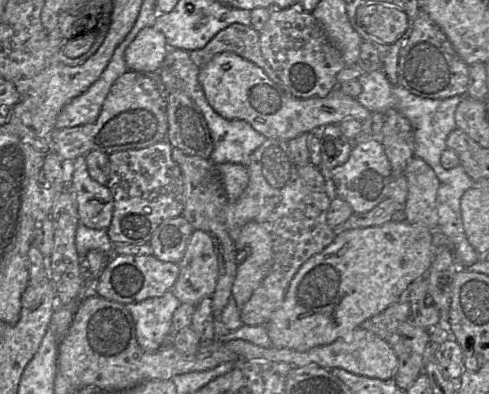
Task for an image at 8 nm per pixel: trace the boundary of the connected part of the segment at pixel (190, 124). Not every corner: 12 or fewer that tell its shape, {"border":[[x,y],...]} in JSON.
{"border":[[167,94],[173,148],[210,158],[214,141],[196,103]]}

